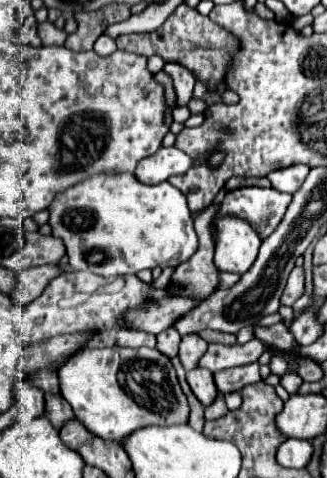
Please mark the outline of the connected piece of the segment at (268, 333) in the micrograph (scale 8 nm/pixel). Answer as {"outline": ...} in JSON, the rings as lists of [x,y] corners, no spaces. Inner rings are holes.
{"outline":[[[277,323],[277,325],[271,325],[271,327],[257,327],[255,329],[255,337],[267,345],[273,345],[273,347],[279,347],[279,349],[287,349],[287,351],[293,351],[293,347],[297,345],[287,329],[285,323]]]}

